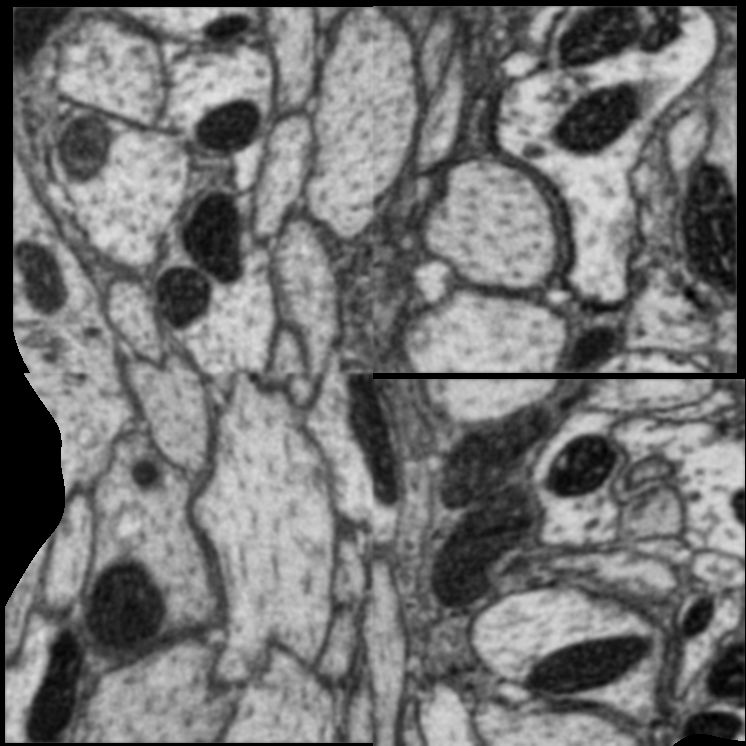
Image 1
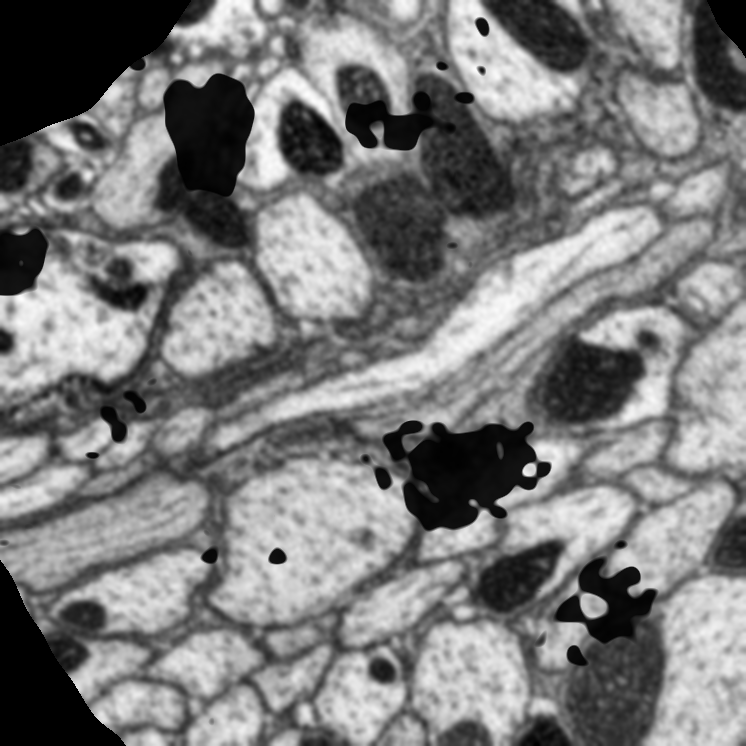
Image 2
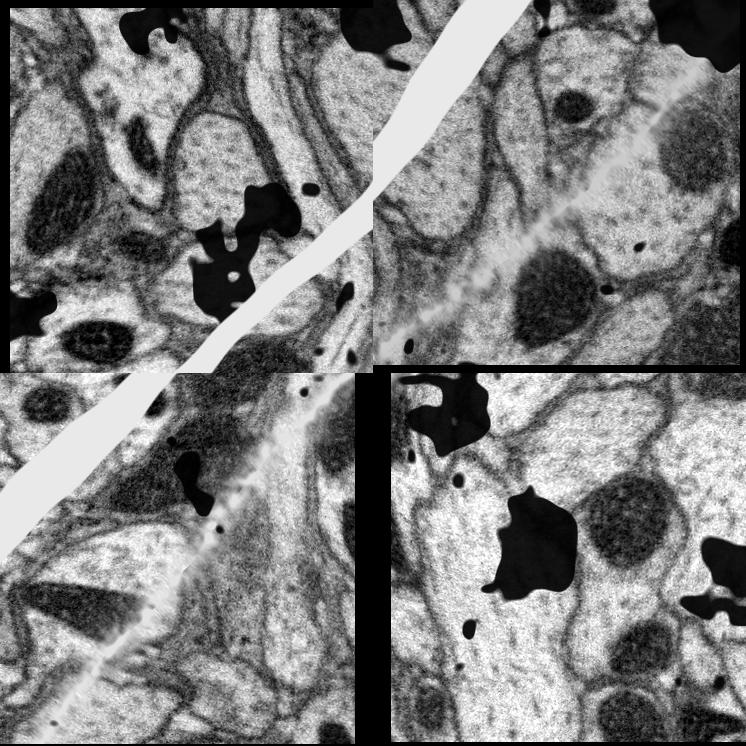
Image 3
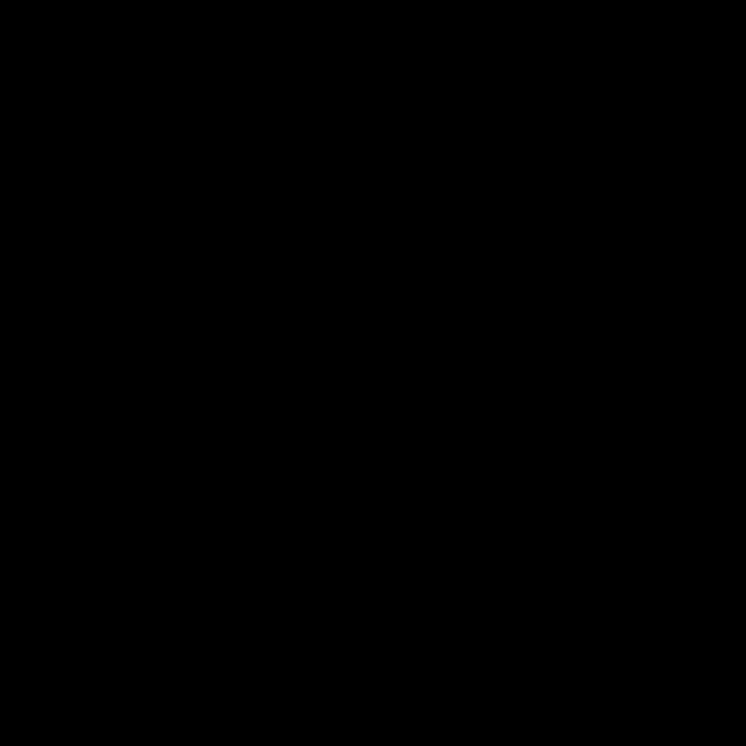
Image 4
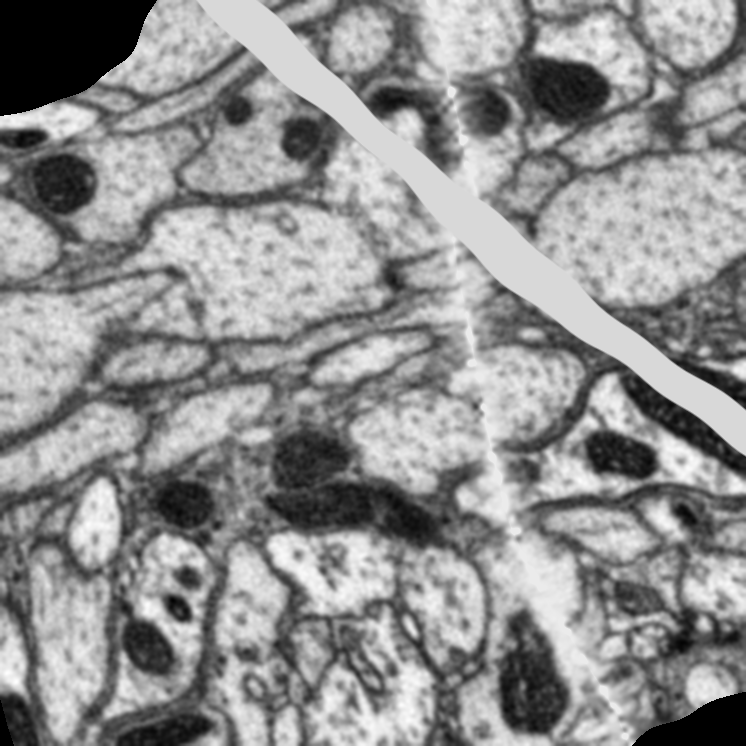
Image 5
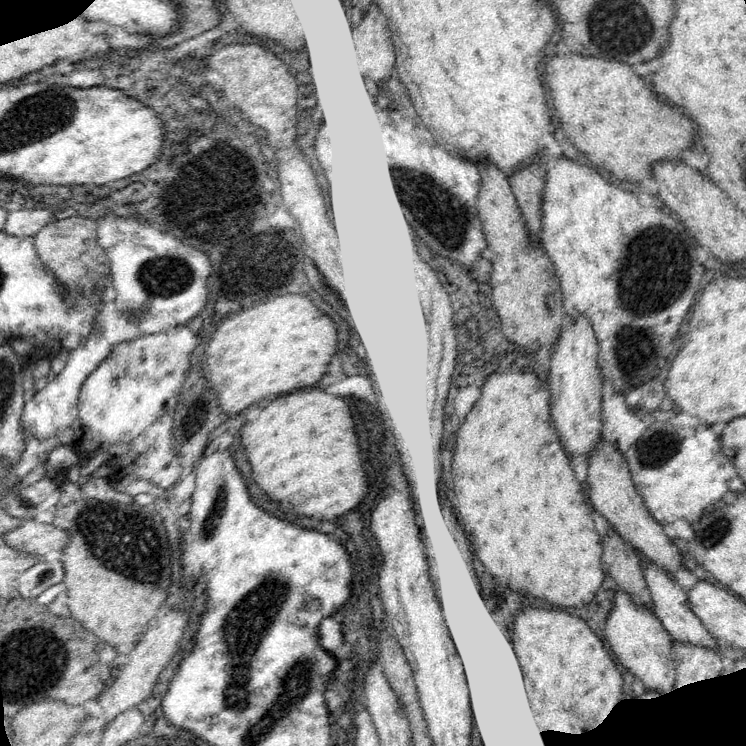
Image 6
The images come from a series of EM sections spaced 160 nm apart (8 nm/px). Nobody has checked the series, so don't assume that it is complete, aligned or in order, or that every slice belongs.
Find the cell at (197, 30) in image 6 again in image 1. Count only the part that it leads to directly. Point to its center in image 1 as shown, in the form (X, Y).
(412, 739)

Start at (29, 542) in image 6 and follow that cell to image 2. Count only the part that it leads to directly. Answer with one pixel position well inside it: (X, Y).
(154, 86)

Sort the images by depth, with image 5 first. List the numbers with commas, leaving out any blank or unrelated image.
5, 1, 6, 3, 2

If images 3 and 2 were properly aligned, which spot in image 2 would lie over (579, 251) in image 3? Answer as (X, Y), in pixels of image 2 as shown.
(474, 625)

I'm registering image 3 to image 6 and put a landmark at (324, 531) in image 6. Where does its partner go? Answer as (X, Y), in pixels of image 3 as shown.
(217, 104)

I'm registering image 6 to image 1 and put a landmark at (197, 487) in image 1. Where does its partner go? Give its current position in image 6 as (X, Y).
(563, 57)

